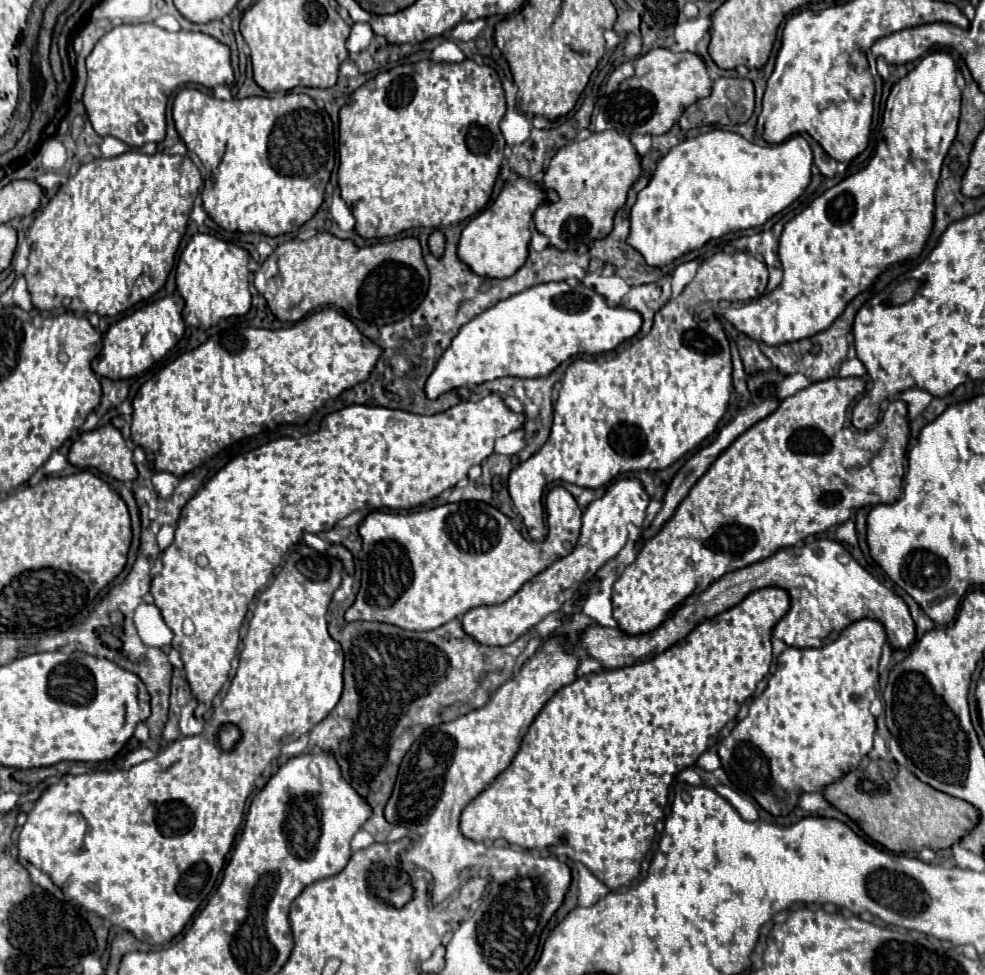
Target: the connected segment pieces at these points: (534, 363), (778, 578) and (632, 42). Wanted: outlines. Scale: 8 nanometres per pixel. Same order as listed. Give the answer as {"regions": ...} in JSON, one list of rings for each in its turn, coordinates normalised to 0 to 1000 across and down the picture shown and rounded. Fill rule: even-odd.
{"regions":[[[[550,290],[542,292],[530,301],[524,301],[512,309],[506,309],[502,315],[493,317],[479,329],[467,335],[465,344],[459,348],[457,356],[451,360],[447,370],[443,372],[439,385],[432,391],[435,409],[443,409],[453,401],[471,397],[471,395],[487,395],[493,391],[502,391],[506,387],[554,387],[558,385],[571,370],[591,364],[591,362],[613,362],[627,356],[631,350],[644,346],[652,335],[652,323],[634,315],[619,315],[615,307],[605,301],[601,294],[591,290]]],[[[828,553],[824,559],[804,561],[806,565],[788,565],[784,571],[763,577],[755,584],[737,588],[733,594],[725,596],[717,606],[709,610],[709,614],[701,621],[688,623],[684,631],[674,637],[668,645],[660,649],[640,651],[629,643],[599,643],[595,645],[589,662],[607,676],[613,686],[627,686],[634,682],[644,682],[662,676],[664,672],[676,668],[686,657],[694,655],[707,641],[713,637],[745,623],[751,618],[751,612],[768,606],[768,600],[788,600],[800,606],[802,610],[802,627],[792,635],[786,643],[786,653],[794,655],[802,664],[835,664],[845,649],[853,649],[863,639],[873,635],[893,637],[902,651],[902,662],[906,666],[922,666],[930,655],[930,641],[924,633],[922,621],[910,610],[906,604],[899,604],[893,596],[889,596],[865,569],[863,565],[845,553]],[[851,573],[863,573],[861,577],[853,577]]],[[[640,34],[638,40],[636,40],[636,46],[634,46],[634,56],[640,58],[640,61],[644,61],[644,58],[650,56],[650,50],[652,50],[650,38],[646,38],[644,34]]]]}

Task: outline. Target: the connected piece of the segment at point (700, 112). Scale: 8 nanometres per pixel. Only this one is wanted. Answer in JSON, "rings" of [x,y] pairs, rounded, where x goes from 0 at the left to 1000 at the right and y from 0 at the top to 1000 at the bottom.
{"rings":[[[731,79],[723,85],[723,95],[715,102],[709,102],[705,108],[701,108],[688,128],[692,132],[705,132],[713,128],[751,128],[761,122],[765,114],[765,89],[761,81],[745,81],[745,79]]]}

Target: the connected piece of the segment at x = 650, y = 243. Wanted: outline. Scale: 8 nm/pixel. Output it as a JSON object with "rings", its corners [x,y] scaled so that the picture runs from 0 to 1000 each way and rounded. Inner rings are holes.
{"rings":[[[725,132],[696,143],[668,165],[660,188],[648,198],[648,204],[640,216],[640,241],[636,249],[642,251],[660,274],[680,272],[694,259],[711,255],[721,245],[776,231],[784,221],[798,214],[816,198],[822,188],[822,173],[824,153],[812,138],[780,151],[761,147],[753,138],[735,132]]]}

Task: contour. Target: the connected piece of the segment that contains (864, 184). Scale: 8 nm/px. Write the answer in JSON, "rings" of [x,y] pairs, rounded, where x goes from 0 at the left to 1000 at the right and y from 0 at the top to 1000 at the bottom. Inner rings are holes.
{"rings":[[[960,52],[944,54],[909,87],[899,105],[894,126],[895,141],[885,167],[837,196],[796,231],[790,248],[790,264],[796,278],[794,292],[768,311],[751,315],[743,313],[735,319],[735,325],[755,344],[768,350],[772,348],[778,354],[824,346],[826,342],[841,337],[857,315],[871,301],[879,298],[895,278],[908,270],[926,268],[936,259],[948,231],[948,198],[954,171],[971,141],[975,120],[975,91],[971,87],[969,61]]]}

